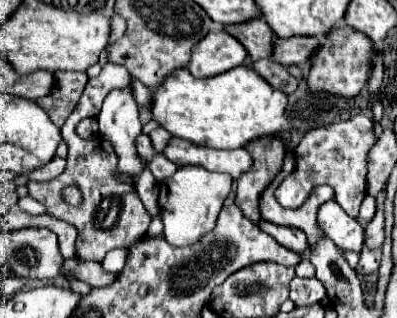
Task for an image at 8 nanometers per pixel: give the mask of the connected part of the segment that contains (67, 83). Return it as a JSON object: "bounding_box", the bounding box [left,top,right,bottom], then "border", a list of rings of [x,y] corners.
{"bounding_box":[37,72,87,128],"border":[[[55,72],[55,76],[57,76],[55,92],[51,96],[37,100],[37,104],[45,108],[51,122],[61,128],[67,116],[75,110],[83,94],[83,88],[87,84],[87,74],[85,72]]]}

